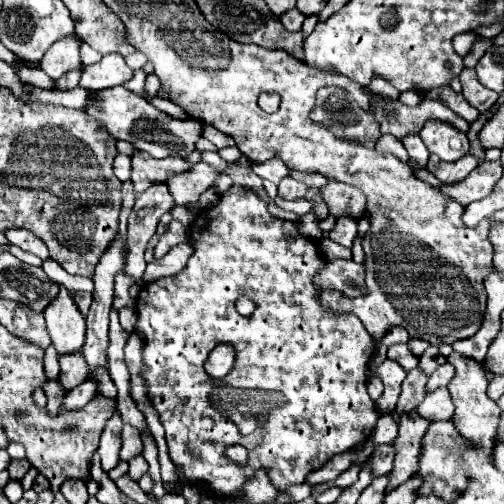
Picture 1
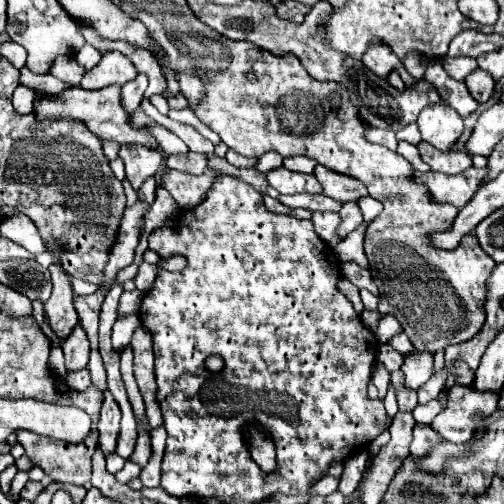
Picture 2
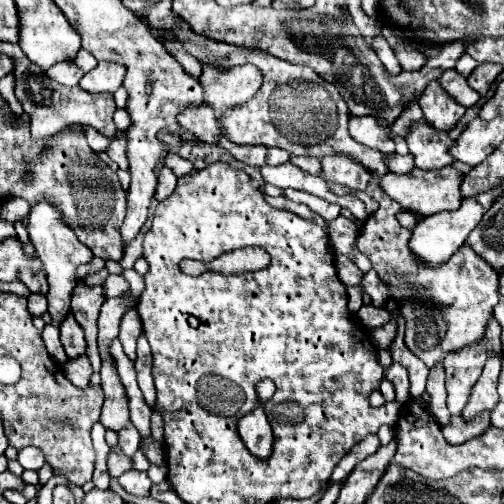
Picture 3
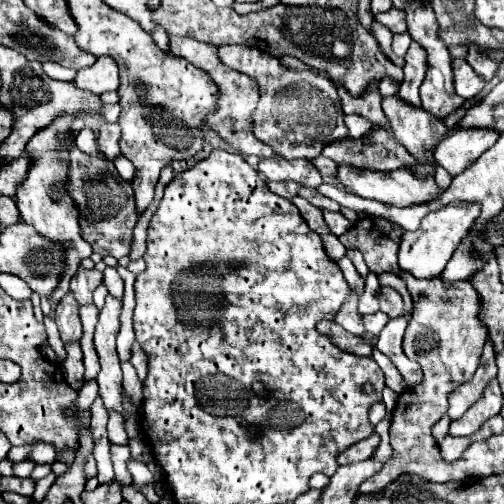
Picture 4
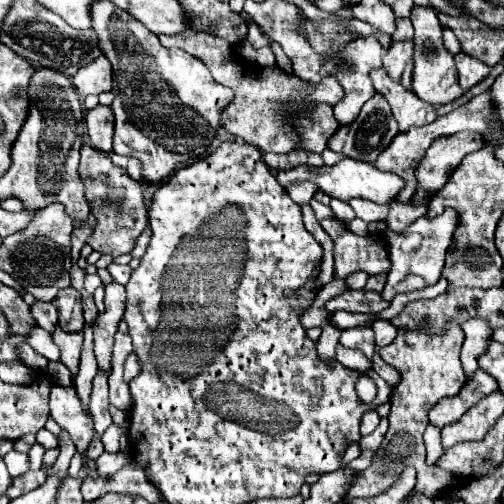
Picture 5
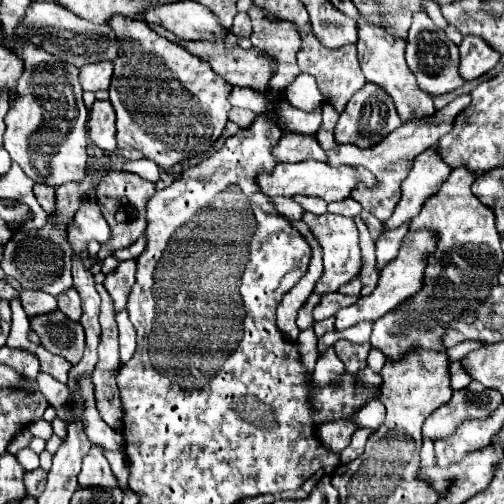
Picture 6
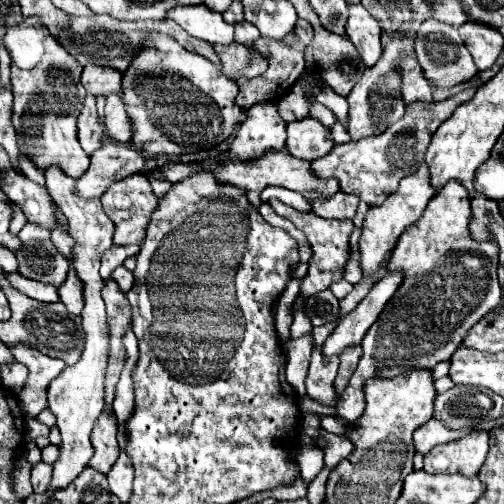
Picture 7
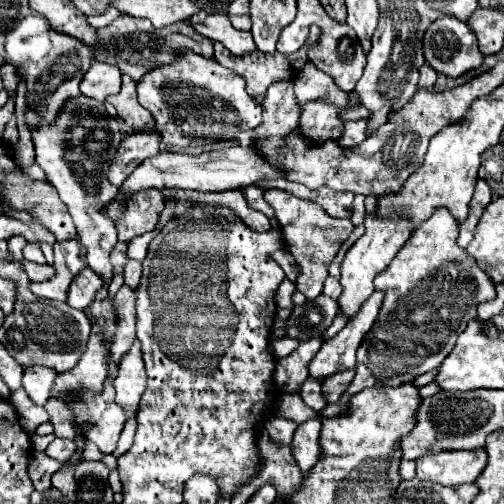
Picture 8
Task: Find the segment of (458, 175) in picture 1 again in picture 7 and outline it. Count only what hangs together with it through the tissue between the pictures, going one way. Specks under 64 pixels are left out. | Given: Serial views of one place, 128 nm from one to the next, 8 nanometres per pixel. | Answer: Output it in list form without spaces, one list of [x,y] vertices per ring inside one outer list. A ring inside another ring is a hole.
[[[350,4],[350,18],[346,22],[346,34],[354,42],[362,62],[366,66],[376,64],[376,60],[382,54],[382,46],[380,46],[382,28],[362,4]],[[406,60],[402,66],[402,96],[404,102],[416,102],[416,100],[426,100],[432,102],[432,82],[424,76],[424,70],[416,60]]]

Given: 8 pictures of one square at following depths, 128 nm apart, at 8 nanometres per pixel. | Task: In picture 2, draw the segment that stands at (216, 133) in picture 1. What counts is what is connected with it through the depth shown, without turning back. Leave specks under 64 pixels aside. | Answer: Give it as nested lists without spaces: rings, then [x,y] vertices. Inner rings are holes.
[[[138,74],[136,80],[124,84],[122,86],[122,108],[126,112],[136,110],[140,106],[140,102],[142,102],[144,90],[146,90],[146,76],[144,74]],[[188,107],[183,110],[179,110],[179,112],[175,111],[174,114],[177,114],[177,121],[192,126],[199,131],[202,136],[210,140],[214,145],[217,145],[221,141],[218,134],[202,123],[194,114],[194,112],[192,112],[192,110],[190,110]]]

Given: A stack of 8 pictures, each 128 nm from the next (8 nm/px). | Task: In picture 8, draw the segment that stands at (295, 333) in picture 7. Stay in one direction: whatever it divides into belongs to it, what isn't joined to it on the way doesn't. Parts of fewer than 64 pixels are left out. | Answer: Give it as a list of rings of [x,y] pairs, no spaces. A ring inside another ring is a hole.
[[[272,338],[272,352],[276,354],[276,358],[284,358],[288,356],[294,348],[297,348],[299,342],[295,339],[283,338]]]

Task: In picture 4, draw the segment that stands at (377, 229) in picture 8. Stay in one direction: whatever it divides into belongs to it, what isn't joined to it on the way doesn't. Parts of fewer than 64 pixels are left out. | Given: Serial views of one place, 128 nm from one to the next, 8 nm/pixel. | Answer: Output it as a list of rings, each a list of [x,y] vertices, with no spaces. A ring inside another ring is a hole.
[[[470,128],[470,130],[456,130],[454,134],[446,136],[434,150],[436,166],[444,166],[448,174],[460,174],[472,160],[476,160],[482,152],[486,152],[496,140],[498,132]]]

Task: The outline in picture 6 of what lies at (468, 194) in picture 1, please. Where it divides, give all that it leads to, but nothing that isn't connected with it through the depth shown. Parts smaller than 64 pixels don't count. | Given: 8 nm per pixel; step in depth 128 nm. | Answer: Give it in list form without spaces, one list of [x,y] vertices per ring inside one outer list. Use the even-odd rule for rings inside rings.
[[[304,160],[304,162],[298,162],[298,164],[282,164],[278,162],[276,168],[272,172],[264,172],[264,174],[258,174],[256,182],[260,186],[260,190],[266,194],[266,196],[274,196],[274,194],[280,194],[280,196],[294,196],[294,194],[304,194],[304,196],[312,196],[312,198],[320,198],[324,202],[338,202],[338,200],[344,200],[352,188],[356,188],[358,182],[366,182],[368,186],[374,184],[374,176],[368,172],[368,170],[362,170],[362,168],[348,168],[348,166],[328,166],[328,164],[322,164],[322,162],[316,162],[316,160]]]

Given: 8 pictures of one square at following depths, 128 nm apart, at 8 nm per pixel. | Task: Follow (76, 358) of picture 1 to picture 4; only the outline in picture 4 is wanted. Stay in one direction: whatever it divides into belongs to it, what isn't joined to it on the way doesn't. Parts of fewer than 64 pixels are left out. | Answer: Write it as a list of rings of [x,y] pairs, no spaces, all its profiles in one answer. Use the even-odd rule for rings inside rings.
[[[68,292],[54,310],[54,320],[58,324],[62,342],[80,340],[80,336],[82,336],[82,322],[78,316],[78,308],[80,308],[80,304],[76,302],[74,294]]]

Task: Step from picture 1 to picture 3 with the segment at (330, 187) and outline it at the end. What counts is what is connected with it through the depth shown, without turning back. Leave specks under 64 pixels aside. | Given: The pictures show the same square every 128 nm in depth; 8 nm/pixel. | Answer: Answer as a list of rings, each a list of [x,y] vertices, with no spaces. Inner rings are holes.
[[[326,156],[320,162],[326,172],[326,180],[344,184],[354,190],[366,190],[366,184],[372,178],[372,172],[347,156]]]

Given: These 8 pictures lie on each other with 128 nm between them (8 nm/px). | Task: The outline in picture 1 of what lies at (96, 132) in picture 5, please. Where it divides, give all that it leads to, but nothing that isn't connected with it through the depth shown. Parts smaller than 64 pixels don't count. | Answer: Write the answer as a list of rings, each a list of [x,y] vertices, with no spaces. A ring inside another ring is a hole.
[[[134,152],[132,154],[132,184],[136,194],[144,192],[156,182],[166,182],[166,178],[174,172],[184,172],[190,170],[192,164],[178,156],[168,156],[162,160],[156,160],[148,156],[146,152]]]

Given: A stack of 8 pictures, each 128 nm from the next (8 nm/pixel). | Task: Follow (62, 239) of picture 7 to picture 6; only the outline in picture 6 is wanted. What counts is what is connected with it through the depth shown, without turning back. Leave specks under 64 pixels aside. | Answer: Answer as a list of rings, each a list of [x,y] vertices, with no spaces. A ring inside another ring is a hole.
[[[34,184],[34,194],[36,194],[40,206],[44,208],[44,212],[50,218],[56,216],[56,194],[54,194],[54,188],[48,186],[48,184]]]

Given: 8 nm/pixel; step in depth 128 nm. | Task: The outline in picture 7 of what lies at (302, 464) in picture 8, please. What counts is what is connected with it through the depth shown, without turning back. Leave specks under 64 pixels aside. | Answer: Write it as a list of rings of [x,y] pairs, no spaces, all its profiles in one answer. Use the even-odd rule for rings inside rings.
[[[318,428],[314,444],[324,452],[324,466],[328,468],[334,468],[352,450],[352,444],[348,444],[348,440],[340,440],[340,436],[330,434],[324,428]]]

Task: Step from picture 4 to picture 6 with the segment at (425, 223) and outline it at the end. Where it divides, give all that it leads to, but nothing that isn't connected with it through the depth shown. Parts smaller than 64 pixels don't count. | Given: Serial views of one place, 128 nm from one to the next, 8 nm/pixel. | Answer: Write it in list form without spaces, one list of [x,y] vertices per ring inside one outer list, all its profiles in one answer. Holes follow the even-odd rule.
[[[408,232],[404,242],[402,242],[402,248],[400,248],[400,254],[394,262],[390,262],[382,272],[380,272],[380,278],[378,278],[378,284],[374,288],[372,294],[368,296],[360,296],[352,306],[348,308],[342,308],[338,314],[336,314],[336,330],[342,332],[358,322],[376,322],[378,318],[382,318],[386,312],[390,312],[392,308],[396,308],[402,300],[406,300],[408,296],[414,296],[422,284],[422,276],[424,276],[424,256],[428,252],[432,252],[432,248],[436,248],[436,236],[432,236],[432,232]]]

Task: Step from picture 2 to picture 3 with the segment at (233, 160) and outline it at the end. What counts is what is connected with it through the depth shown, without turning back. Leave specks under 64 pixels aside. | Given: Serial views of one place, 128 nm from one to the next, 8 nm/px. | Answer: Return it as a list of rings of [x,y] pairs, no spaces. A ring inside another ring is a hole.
[[[220,132],[220,138],[218,138],[218,144],[222,148],[226,148],[236,160],[240,160],[244,164],[258,166],[258,168],[266,164],[266,154],[268,154],[266,146],[240,146],[240,144],[234,144],[232,140],[228,140],[222,132]]]

